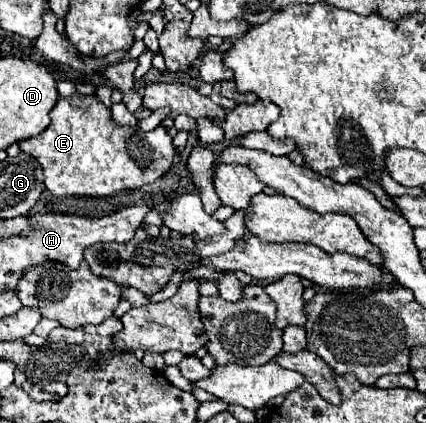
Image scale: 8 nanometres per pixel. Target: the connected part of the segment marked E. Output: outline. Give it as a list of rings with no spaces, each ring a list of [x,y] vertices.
[[[73,93],[71,97],[59,97],[49,117],[51,125],[37,137],[19,141],[19,149],[39,161],[45,173],[45,187],[57,197],[83,197],[83,195],[107,197],[125,189],[139,189],[163,177],[167,169],[173,165],[175,147],[171,143],[171,135],[163,125],[155,127],[153,131],[141,131],[137,125],[135,127],[115,125],[111,109],[107,109],[97,95]]]

